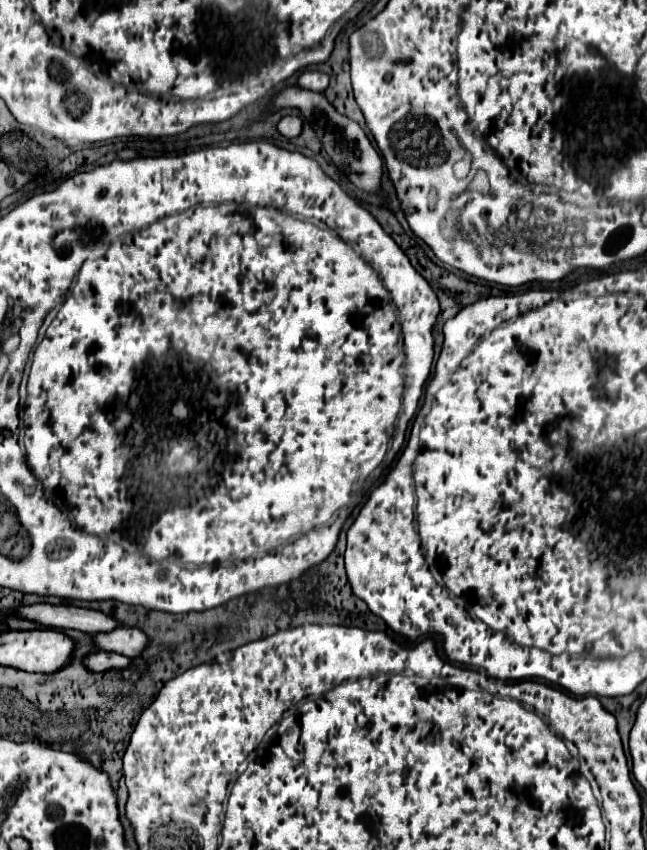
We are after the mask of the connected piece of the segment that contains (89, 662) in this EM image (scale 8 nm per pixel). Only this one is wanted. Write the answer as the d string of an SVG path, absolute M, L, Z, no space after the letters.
M92 652L90 656L86 656L82 660L82 664L90 670L90 672L106 672L112 668L126 668L130 664L130 658L124 658L122 654L116 652Z

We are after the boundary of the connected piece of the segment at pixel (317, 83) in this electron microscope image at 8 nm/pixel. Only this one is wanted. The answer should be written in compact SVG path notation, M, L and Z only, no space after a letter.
M304 70L298 78L298 84L306 90L314 90L314 92L324 92L328 86L328 74L318 72L318 70Z

